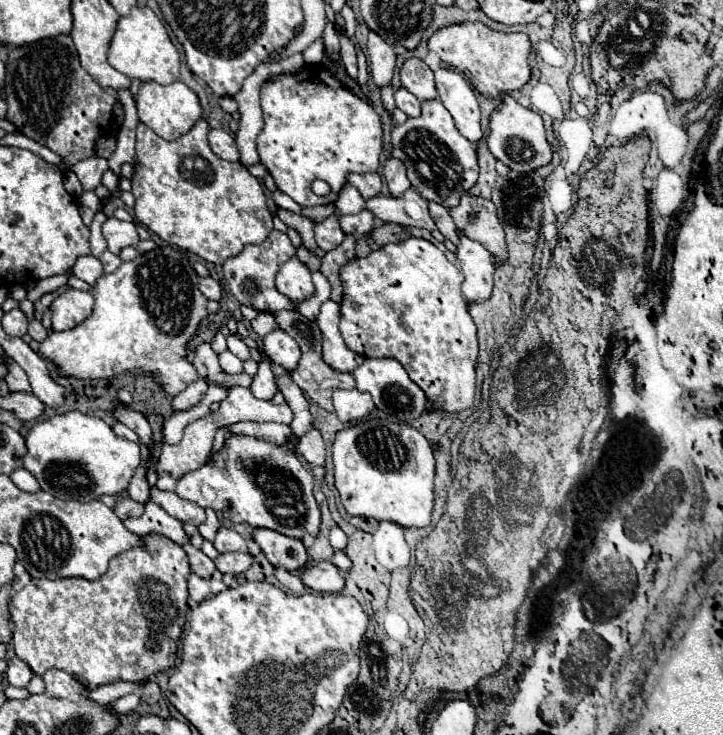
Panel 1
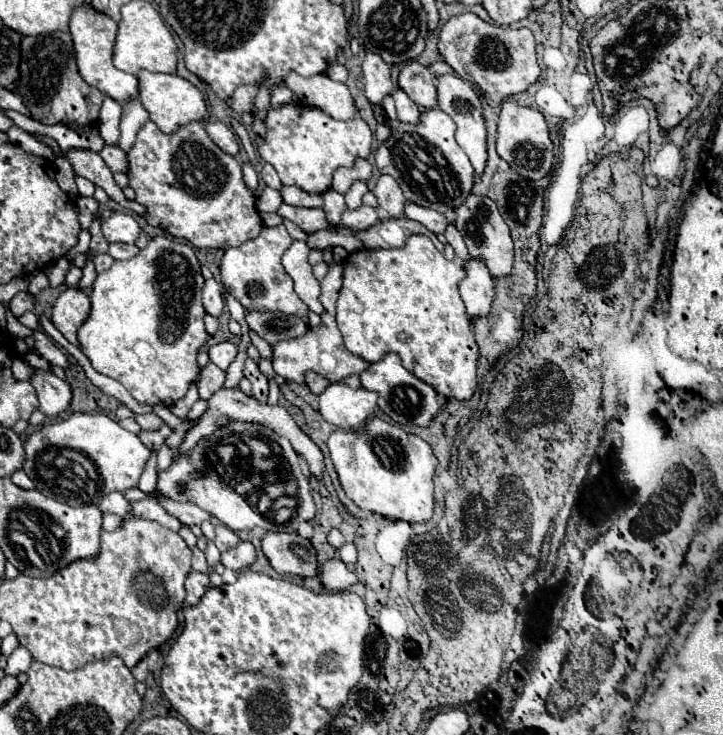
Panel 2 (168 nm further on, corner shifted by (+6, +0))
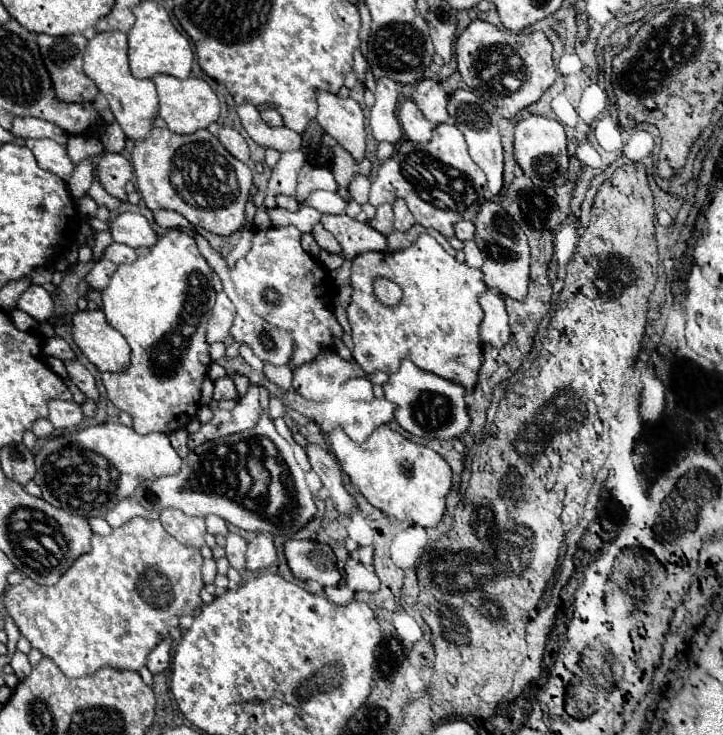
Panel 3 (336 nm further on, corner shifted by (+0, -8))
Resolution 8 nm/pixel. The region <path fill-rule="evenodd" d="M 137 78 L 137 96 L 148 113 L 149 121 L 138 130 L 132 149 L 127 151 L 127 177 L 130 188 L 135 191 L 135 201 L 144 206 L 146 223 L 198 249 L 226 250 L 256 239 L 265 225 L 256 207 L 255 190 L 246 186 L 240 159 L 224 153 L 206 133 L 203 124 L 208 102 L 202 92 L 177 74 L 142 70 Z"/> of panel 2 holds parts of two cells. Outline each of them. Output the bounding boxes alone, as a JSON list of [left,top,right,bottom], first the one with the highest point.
[[138,70,207,134],[127,121,265,249]]

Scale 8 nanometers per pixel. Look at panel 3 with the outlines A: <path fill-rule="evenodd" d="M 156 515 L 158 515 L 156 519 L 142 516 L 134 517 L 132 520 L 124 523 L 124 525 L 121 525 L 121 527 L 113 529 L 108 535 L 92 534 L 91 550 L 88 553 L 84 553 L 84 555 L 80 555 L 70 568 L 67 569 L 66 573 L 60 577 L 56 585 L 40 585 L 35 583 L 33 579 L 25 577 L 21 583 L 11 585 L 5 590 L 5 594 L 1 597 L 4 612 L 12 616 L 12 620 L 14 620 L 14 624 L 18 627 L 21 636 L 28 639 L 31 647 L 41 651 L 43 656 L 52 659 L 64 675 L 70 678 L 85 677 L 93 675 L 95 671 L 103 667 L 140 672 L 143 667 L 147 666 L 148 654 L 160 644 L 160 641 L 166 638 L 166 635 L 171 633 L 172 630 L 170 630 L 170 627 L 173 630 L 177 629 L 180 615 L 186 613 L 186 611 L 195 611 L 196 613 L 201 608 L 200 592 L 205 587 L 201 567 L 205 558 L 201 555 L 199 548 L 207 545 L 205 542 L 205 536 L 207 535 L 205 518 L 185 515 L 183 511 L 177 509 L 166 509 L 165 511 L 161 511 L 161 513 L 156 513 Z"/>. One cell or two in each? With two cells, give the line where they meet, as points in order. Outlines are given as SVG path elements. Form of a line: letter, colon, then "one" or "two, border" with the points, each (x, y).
A: two, border (160, 513), (159, 521), (170, 534), (180, 542), (198, 548)

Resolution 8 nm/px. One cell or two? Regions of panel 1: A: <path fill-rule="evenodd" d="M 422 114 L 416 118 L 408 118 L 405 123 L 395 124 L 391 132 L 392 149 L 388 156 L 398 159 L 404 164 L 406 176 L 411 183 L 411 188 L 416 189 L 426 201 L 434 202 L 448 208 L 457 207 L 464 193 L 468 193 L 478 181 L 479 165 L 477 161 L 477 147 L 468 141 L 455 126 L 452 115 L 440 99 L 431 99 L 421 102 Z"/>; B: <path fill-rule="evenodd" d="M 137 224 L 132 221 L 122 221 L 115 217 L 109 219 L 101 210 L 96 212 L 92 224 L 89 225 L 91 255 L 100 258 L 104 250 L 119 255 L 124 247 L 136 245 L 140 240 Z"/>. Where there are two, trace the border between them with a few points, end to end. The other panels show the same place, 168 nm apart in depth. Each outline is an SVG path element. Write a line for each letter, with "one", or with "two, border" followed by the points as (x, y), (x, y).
A: one
B: two, border (106, 217), (100, 230), (105, 239), (107, 249)

